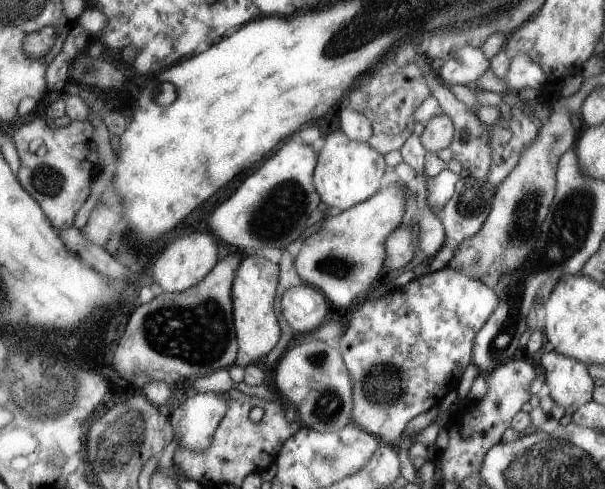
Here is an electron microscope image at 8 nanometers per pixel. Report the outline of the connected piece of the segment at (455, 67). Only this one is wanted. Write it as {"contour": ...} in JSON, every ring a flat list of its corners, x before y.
{"contour":[[464,45,456,55,446,60,439,75,448,87,455,84,468,86,491,67,490,62,480,47]]}

